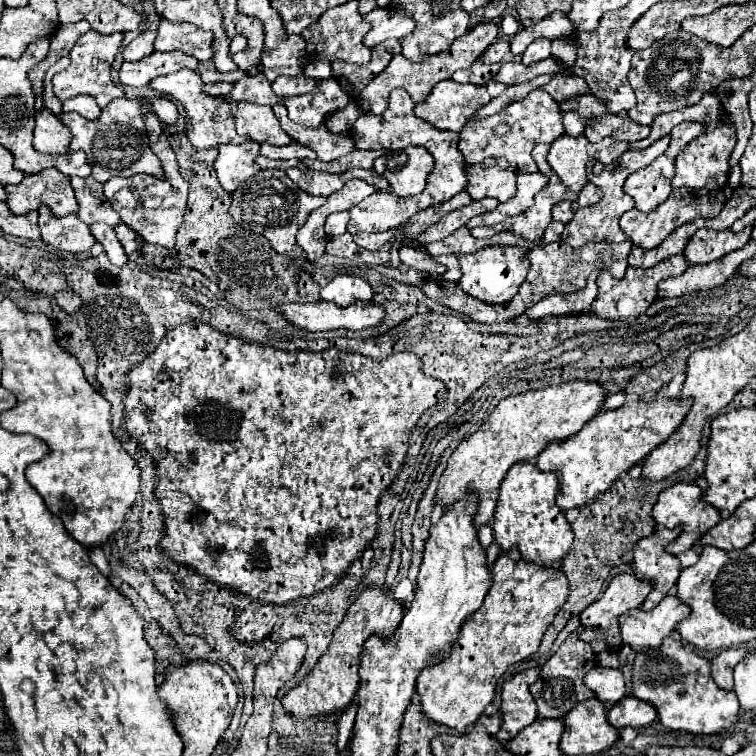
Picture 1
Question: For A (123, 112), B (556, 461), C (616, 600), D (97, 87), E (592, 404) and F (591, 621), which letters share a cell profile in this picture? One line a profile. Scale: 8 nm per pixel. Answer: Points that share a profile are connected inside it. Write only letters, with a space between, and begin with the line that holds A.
A
B
C F
D
E

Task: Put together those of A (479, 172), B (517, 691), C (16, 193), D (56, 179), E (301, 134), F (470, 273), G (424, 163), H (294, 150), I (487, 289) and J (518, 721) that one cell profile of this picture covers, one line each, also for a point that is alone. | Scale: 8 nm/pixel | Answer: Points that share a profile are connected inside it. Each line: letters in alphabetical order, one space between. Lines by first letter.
A
B J
C D
E
F I
G
H

